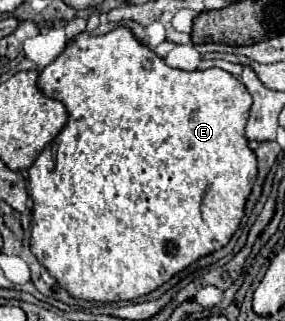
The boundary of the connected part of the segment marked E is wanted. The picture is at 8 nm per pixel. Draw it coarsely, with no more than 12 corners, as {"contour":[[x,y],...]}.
{"contour":[[119,26],[39,72],[31,252],[137,300],[223,248],[251,94]]}

